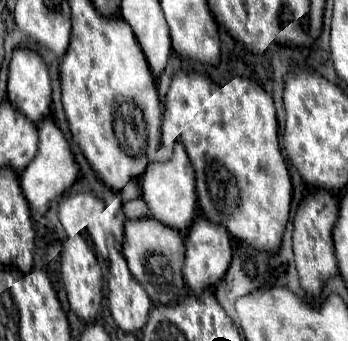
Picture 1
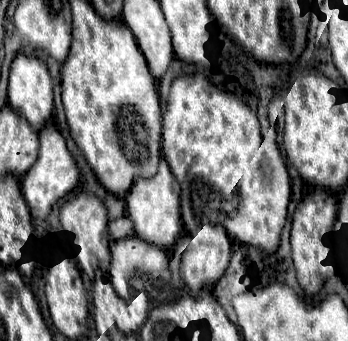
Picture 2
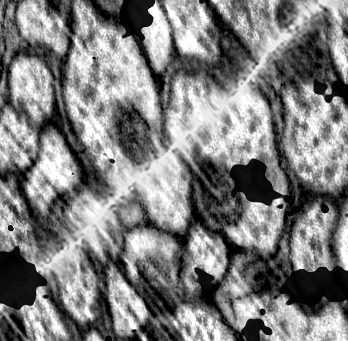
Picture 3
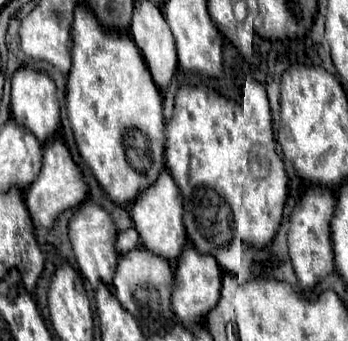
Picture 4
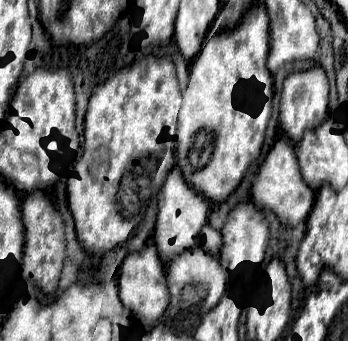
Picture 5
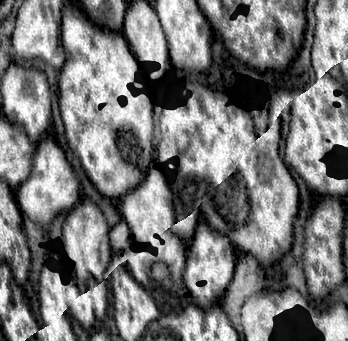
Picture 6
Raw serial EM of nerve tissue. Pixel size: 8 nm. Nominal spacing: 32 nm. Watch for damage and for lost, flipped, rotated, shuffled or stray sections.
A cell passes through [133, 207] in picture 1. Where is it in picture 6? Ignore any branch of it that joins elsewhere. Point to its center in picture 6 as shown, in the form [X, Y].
[120, 237]

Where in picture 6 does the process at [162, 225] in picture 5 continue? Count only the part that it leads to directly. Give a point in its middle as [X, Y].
[149, 213]

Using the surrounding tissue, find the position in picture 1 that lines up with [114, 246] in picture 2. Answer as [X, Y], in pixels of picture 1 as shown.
[129, 229]

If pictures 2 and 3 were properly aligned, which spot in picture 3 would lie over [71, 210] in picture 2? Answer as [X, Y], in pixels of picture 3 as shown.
[73, 206]

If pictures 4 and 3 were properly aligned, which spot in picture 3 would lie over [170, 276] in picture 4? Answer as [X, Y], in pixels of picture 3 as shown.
[178, 254]

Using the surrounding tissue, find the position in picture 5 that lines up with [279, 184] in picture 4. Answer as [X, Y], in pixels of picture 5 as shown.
[76, 187]

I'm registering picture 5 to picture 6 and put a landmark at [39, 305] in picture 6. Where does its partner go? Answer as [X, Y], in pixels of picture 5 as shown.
[290, 310]

